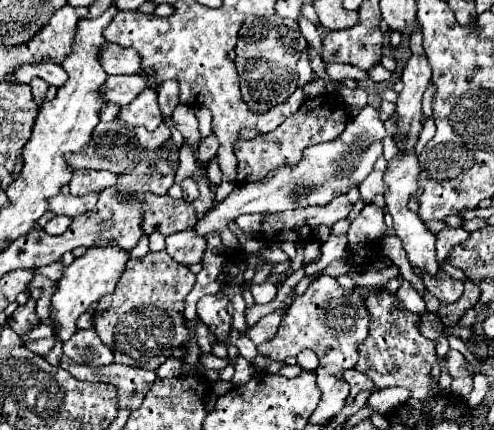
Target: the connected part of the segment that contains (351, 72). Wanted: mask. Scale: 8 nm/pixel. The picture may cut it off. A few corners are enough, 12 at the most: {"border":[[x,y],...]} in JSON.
{"border":[[326,64],[324,72],[336,80],[364,80],[366,72],[350,64]]}

